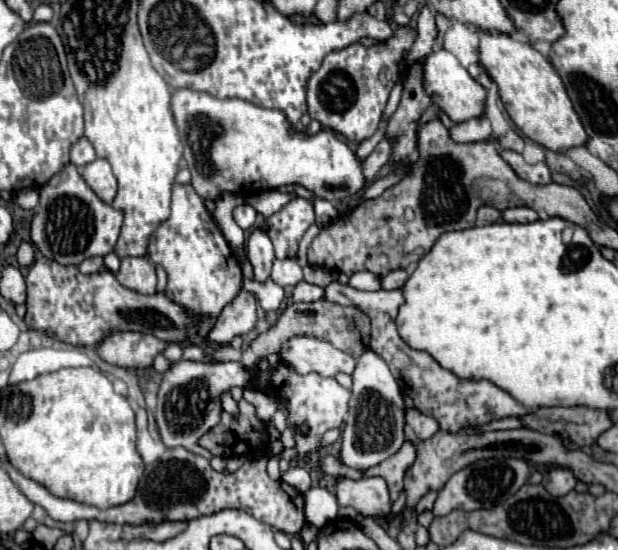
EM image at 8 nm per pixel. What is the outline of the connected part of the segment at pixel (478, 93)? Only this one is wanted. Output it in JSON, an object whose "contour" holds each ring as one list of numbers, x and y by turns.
{"contour":[[440,48,438,52,430,52,424,58,424,90,428,92,432,102,436,102,438,108,448,114,452,122,464,122,474,116,482,116,484,112,484,88,468,74,466,68,460,66,456,56,444,48]]}

